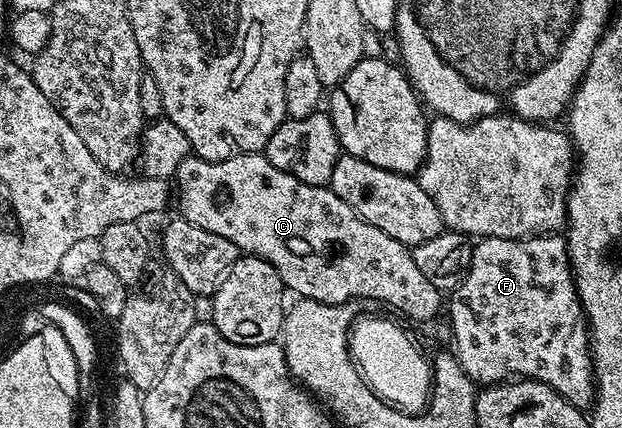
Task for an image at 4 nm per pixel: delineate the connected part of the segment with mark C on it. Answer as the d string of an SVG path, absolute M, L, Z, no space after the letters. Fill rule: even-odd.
M192 153L181 161L181 165L174 173L173 183L176 188L179 186L179 195L177 191L177 201L179 197L178 214L182 218L189 220L193 225L201 225L201 229L209 229L209 233L217 233L217 237L225 237L225 241L233 241L233 245L237 245L237 249L243 255L256 255L265 261L269 261L269 265L273 265L273 269L277 269L284 288L288 292L296 291L294 293L296 296L321 301L322 303L350 303L352 301L364 301L363 299L376 299L379 303L388 303L389 306L396 307L401 314L408 315L409 318L416 319L419 323L427 323L430 319L437 318L439 310L442 307L444 310L444 296L427 280L425 273L421 273L421 269L417 269L417 261L412 248L405 246L393 237L389 237L389 233L381 233L381 229L377 229L366 223L364 219L360 219L357 213L353 213L353 209L349 209L349 205L345 205L345 201L341 201L341 197L337 197L337 193L331 191L330 186L305 185L305 181L297 181L297 177L277 169L267 160L266 154L234 155L228 159L210 163ZM222 191L224 199L215 200Z

